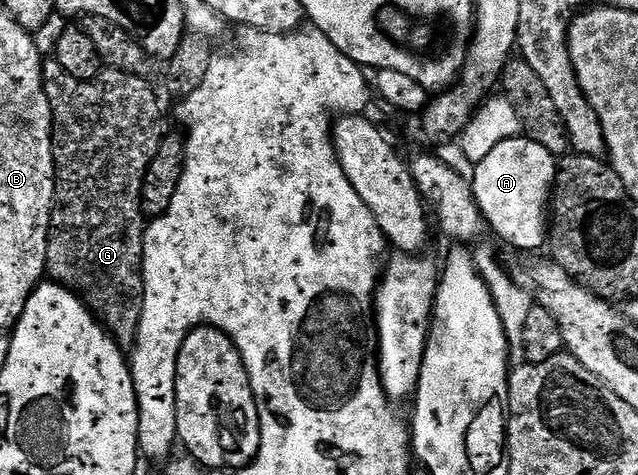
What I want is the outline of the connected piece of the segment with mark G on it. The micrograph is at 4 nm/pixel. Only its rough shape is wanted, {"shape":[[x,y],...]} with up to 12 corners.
{"shape":[[43,62],[47,273],[127,351],[141,191],[165,129],[147,77]]}

